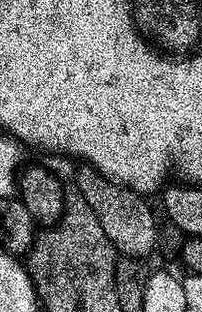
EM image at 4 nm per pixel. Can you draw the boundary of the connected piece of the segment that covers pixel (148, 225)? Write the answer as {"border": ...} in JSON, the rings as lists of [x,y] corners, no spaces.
{"border":[[[90,165],[80,167],[83,168],[75,175],[74,186],[78,187],[85,201],[93,205],[93,213],[97,213],[97,221],[101,221],[101,229],[105,229],[105,237],[109,237],[109,241],[120,256],[146,260],[147,254],[159,243],[159,227],[155,224],[155,215],[147,204],[148,200],[138,195],[132,187],[105,178]]]}

